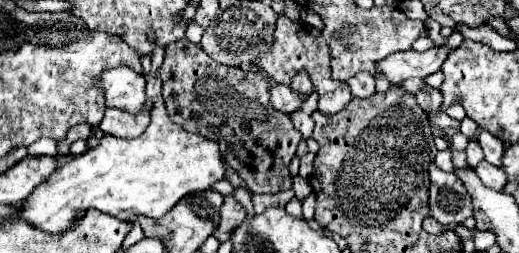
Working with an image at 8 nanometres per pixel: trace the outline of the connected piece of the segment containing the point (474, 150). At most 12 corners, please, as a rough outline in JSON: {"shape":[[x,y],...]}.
{"shape":[[478,140],[468,142],[466,154],[472,168],[484,160]]}

